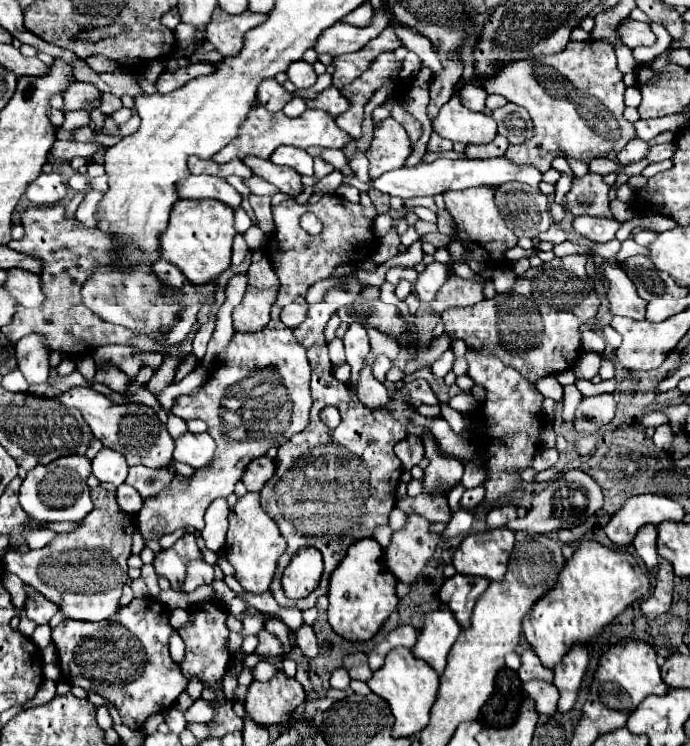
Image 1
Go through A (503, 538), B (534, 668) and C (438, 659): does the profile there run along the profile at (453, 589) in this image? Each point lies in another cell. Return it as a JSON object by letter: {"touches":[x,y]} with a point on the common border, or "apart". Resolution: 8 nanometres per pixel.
{"A":{"touches":[474,574]},"B":"apart","C":{"touches":[453,615]}}

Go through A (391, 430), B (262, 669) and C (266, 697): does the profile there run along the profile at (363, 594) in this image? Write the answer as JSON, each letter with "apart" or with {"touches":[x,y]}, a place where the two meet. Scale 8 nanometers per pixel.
{"A":{"touches":[342,559]},"B":"apart","C":"apart"}

